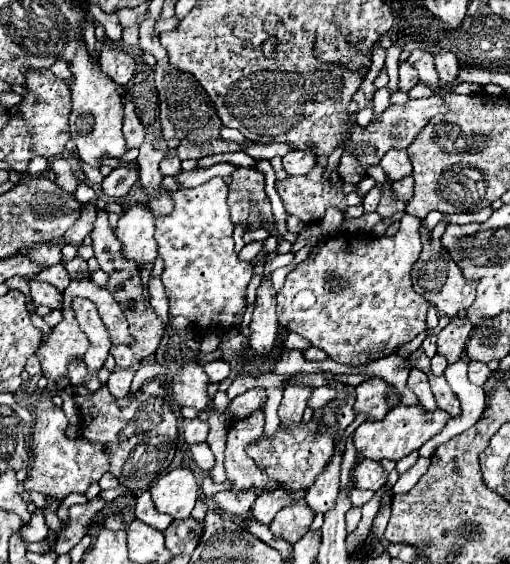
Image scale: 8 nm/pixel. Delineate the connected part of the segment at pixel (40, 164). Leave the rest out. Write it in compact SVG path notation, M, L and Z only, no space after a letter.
M37 156L31 160L28 166L28 174L32 176L40 176L48 167L48 161L40 156Z

